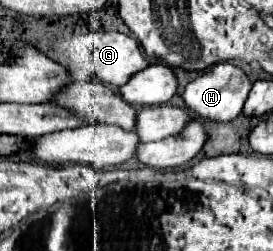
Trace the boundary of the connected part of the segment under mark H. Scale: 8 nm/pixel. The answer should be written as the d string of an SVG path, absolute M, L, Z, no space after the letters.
M216 64L212 72L192 80L186 88L184 88L184 104L190 112L198 114L200 118L206 118L206 120L220 120L220 122L228 122L228 120L234 120L240 112L242 112L242 106L244 106L244 100L250 92L250 80L248 76L236 68L234 64Z

